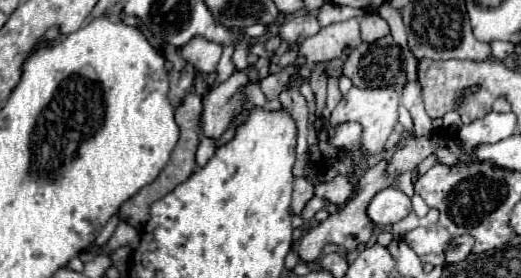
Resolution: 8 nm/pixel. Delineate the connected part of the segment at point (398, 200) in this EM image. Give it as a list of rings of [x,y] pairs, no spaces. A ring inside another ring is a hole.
[[[386,187],[368,205],[368,217],[378,227],[388,227],[404,219],[408,213],[412,213],[412,201],[410,197],[400,191],[398,187]]]

